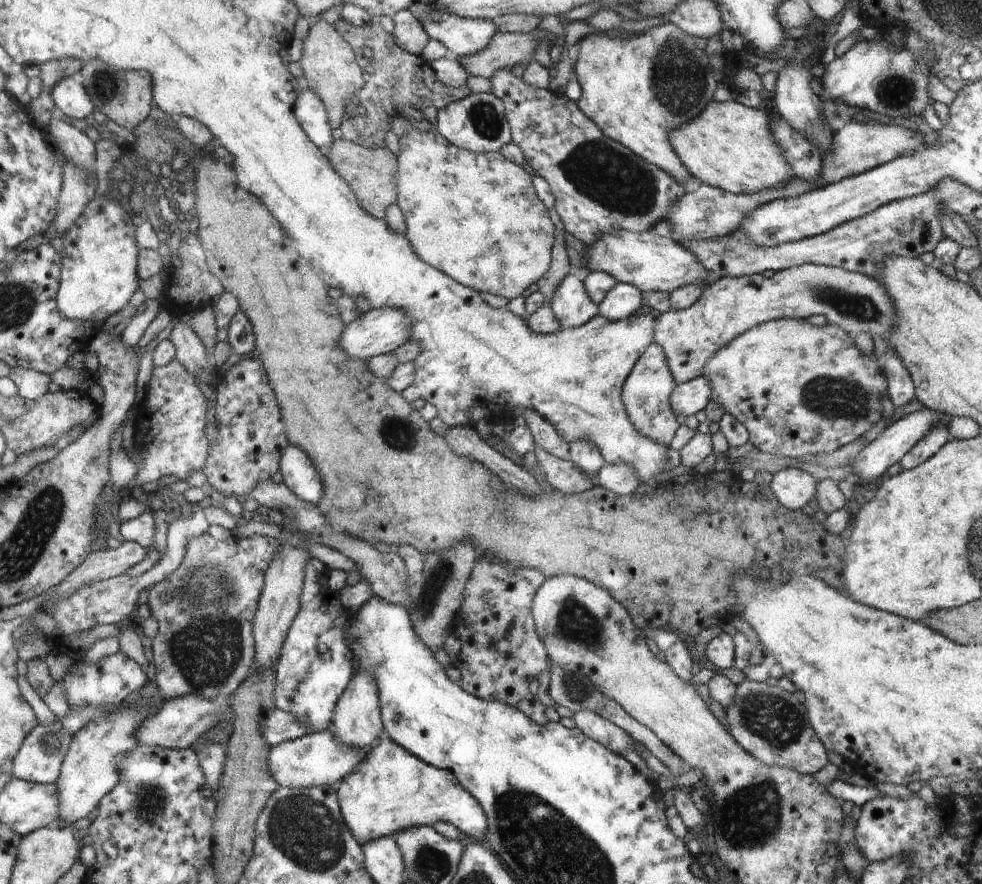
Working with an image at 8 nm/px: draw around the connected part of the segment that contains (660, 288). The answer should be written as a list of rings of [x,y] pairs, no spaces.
[[[620,230],[610,235],[605,234],[596,244],[589,246],[584,261],[589,270],[610,273],[616,281],[634,286],[640,293],[672,293],[686,285],[702,285],[705,289],[714,282],[714,278],[690,249],[672,237],[656,236],[648,232],[632,233]]]

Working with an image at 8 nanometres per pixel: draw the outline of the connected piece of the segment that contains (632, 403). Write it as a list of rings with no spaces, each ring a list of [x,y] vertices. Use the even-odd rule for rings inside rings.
[[[653,343],[648,349],[648,356],[636,364],[636,372],[632,372],[632,380],[628,380],[628,388],[623,388],[624,400],[628,400],[628,411],[632,412],[632,420],[636,420],[636,429],[644,437],[651,437],[654,441],[671,444],[678,422],[668,408],[668,396],[675,389],[674,380],[668,370],[670,362],[666,362],[666,354],[662,348]]]

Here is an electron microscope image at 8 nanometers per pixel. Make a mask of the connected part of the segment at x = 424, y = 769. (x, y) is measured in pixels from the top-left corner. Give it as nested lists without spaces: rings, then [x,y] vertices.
[[[390,738],[378,739],[368,748],[359,767],[338,782],[336,788],[344,821],[361,846],[412,826],[431,826],[440,821],[452,824],[474,840],[485,842],[486,813],[459,784],[455,774],[419,760]]]

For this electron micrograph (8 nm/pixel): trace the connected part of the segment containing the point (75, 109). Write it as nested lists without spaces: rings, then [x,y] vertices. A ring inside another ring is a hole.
[[[79,77],[66,78],[54,90],[54,109],[73,119],[87,119],[99,109]]]

